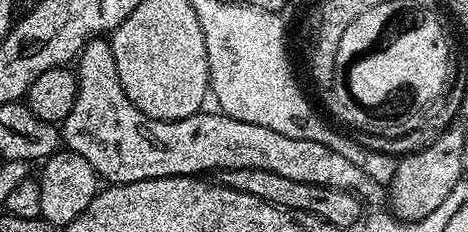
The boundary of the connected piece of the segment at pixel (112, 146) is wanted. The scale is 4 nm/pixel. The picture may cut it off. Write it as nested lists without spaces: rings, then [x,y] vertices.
[[[104,37],[92,38],[81,49],[75,62],[75,73],[75,108],[71,108],[60,127],[61,136],[64,145],[83,156],[98,179],[106,183],[131,184],[152,178],[201,176],[206,173],[204,170],[264,168],[266,172],[275,172],[287,180],[299,180],[299,184],[346,190],[368,205],[370,202],[377,206],[386,201],[384,185],[381,187],[359,163],[344,158],[341,150],[327,148],[327,144],[283,136],[283,132],[275,132],[275,128],[247,124],[220,112],[198,112],[177,122],[159,120],[139,112],[123,92],[123,84],[119,84],[113,47]]]

